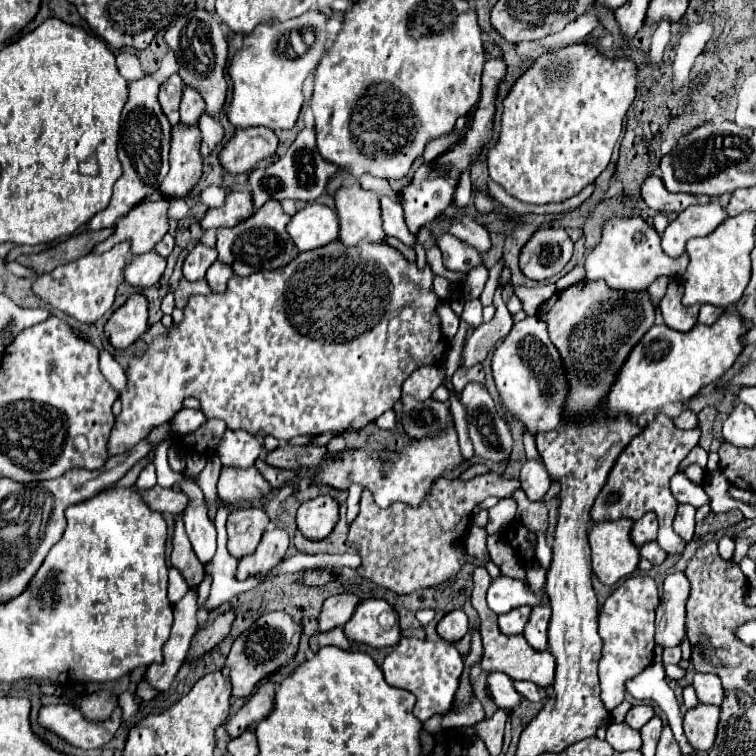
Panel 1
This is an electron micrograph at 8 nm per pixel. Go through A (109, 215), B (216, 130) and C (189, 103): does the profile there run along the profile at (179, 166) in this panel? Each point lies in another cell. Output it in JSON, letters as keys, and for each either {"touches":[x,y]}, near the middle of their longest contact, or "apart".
{"A":{"touches":[168,159]},"B":{"touches":[201,141]},"C":{"touches":[188,125]}}

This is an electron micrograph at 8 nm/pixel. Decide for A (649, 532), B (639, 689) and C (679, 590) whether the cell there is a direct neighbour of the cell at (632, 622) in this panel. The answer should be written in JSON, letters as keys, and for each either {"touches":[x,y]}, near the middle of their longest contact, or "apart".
{"A":"apart","B":{"touches":[636,675]},"C":{"touches":[654,620]}}

